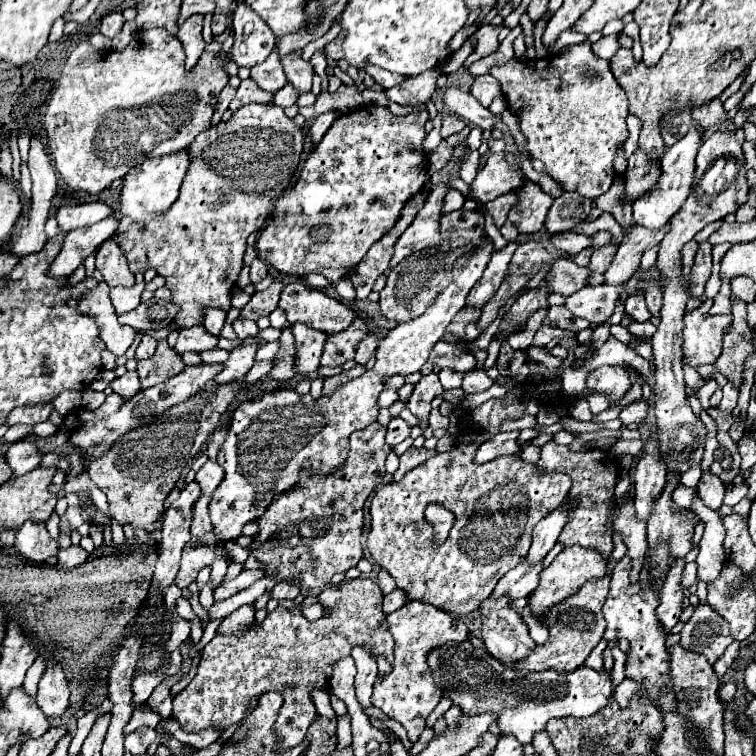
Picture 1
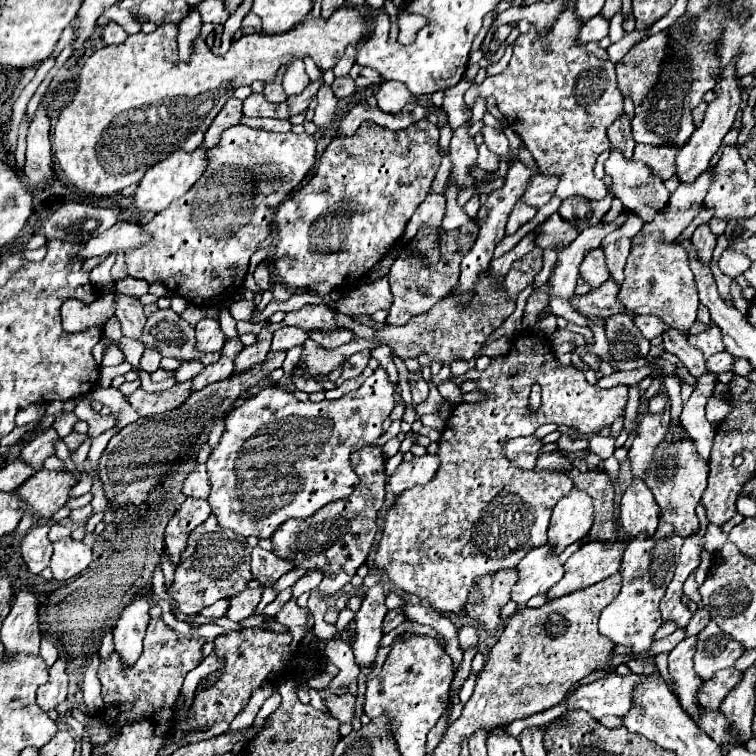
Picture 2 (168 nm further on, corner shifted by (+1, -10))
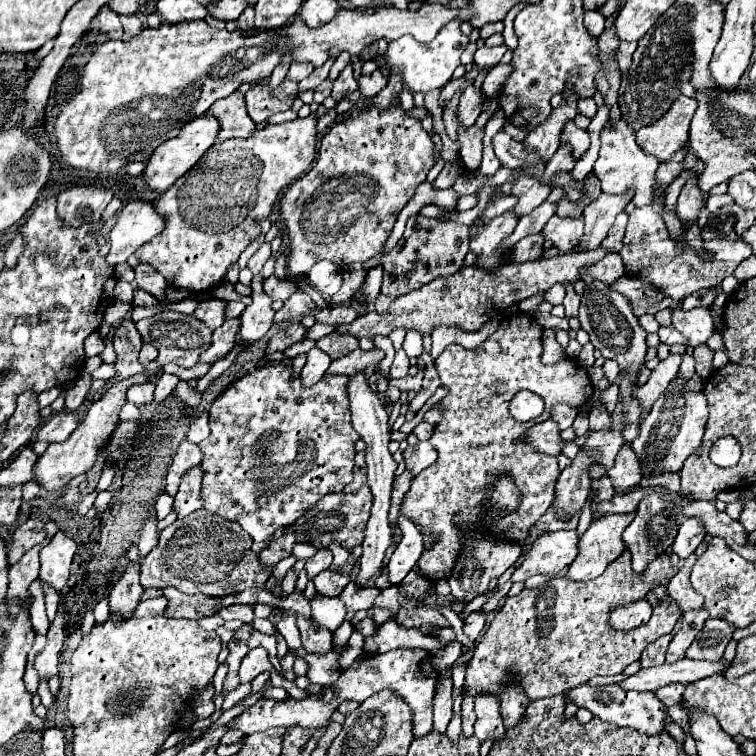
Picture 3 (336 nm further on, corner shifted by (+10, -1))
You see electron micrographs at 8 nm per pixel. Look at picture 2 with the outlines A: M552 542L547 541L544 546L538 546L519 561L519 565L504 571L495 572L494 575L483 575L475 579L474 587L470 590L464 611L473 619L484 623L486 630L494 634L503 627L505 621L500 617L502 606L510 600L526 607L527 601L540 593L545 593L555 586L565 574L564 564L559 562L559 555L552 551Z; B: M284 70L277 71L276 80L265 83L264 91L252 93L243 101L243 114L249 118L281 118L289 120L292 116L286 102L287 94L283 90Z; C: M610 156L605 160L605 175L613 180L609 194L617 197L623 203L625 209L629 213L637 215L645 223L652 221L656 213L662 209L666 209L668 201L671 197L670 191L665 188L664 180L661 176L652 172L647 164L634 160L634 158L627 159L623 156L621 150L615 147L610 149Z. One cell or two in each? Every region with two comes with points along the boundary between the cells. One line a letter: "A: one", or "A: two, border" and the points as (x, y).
A: two, border (516, 567), (517, 578), (510, 590), (511, 599)
B: two, border (262, 92), (271, 102), (285, 102)
C: one

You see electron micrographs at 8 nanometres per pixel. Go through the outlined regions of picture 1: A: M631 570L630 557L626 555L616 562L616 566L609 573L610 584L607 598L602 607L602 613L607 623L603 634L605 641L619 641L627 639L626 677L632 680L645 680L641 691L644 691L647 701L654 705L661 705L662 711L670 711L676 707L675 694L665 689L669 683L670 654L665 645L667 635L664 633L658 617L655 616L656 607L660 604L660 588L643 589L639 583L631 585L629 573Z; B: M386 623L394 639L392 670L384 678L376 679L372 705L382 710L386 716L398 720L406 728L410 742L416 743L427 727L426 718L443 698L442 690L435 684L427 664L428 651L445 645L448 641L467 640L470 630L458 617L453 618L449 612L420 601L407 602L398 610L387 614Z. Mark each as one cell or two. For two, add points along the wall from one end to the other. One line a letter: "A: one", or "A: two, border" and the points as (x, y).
A: one
B: one

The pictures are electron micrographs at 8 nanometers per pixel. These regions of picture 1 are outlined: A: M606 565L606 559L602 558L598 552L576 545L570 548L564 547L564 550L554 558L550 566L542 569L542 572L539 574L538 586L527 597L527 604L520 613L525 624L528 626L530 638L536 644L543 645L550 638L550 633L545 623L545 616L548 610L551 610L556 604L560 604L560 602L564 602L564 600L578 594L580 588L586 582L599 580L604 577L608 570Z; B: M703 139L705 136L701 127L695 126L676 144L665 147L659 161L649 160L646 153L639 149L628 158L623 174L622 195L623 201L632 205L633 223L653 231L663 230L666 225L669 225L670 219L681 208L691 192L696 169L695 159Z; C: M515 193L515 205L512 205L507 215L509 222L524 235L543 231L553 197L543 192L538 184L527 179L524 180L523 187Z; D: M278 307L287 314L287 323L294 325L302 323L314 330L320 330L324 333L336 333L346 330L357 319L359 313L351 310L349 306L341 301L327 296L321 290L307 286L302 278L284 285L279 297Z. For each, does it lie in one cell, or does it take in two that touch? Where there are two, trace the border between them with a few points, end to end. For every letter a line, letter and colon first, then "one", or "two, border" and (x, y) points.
A: two, border (529, 597), (528, 604), (531, 614), (538, 621), (545, 624)
B: two, border (659, 161), (659, 175), (656, 181), (630, 202)
C: one
D: one

